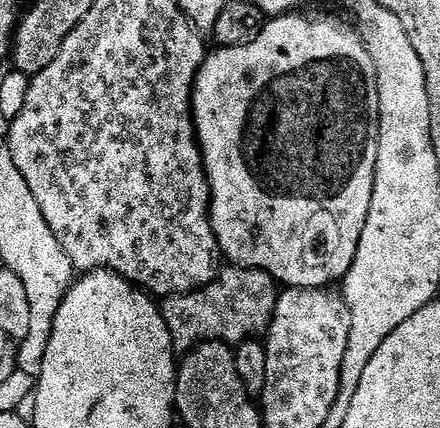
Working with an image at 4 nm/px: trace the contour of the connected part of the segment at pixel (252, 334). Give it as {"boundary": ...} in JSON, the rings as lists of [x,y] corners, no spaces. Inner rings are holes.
{"boundary":[[[230,265],[228,268],[222,269],[218,273],[217,279],[211,284],[198,290],[192,290],[189,294],[174,294],[173,297],[164,299],[160,303],[161,314],[171,332],[174,351],[188,352],[198,342],[240,344],[264,335],[273,319],[278,293],[278,283],[273,281],[273,275],[266,270],[247,270],[244,266]]]}

